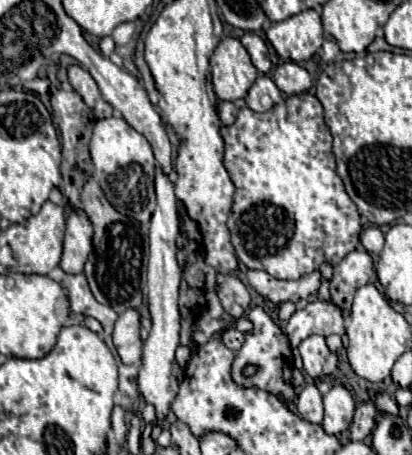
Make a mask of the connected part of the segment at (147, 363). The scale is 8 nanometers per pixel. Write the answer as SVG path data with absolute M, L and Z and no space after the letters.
M156 166L156 200L157 206L150 219L148 246L150 248L147 287L148 302L150 302L150 316L152 316L152 330L148 340L144 342L142 366L138 374L138 388L146 402L156 406L158 420L164 418L170 410L172 398L176 398L178 382L182 378L182 370L174 360L174 352L178 348L178 332L180 332L180 312L178 312L178 291L181 282L181 270L176 258L178 237L178 210L174 196L174 182L168 174Z

